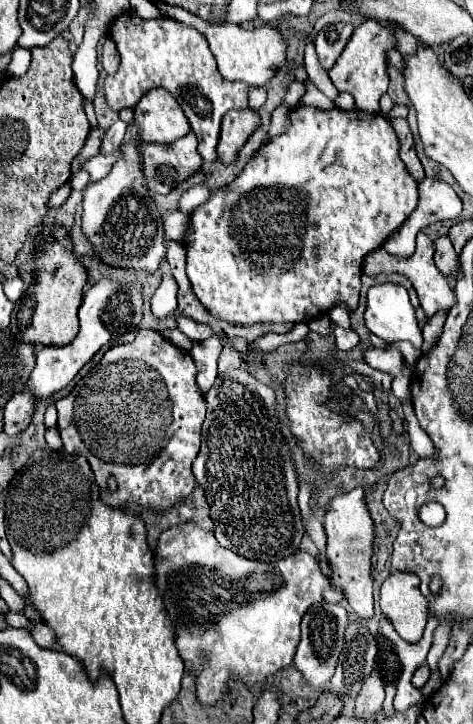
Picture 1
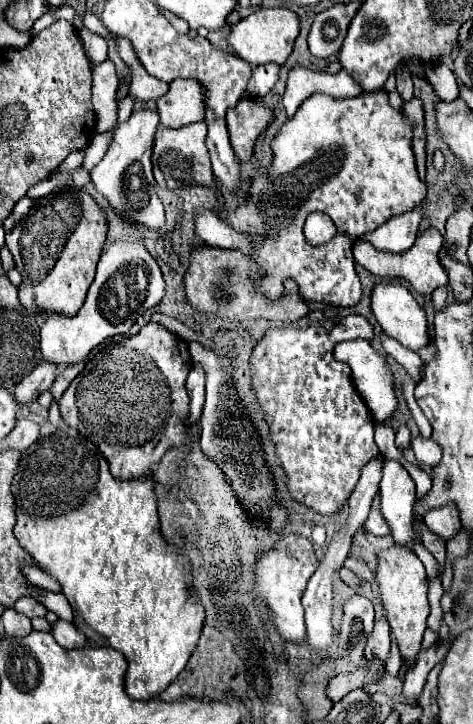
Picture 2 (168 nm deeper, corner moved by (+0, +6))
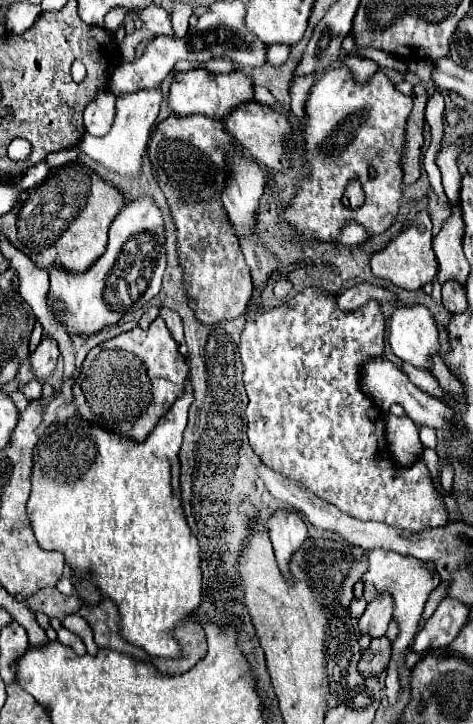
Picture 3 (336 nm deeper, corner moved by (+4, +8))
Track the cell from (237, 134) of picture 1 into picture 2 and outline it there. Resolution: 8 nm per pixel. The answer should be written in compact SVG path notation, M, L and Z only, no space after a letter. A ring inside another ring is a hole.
M249 96L241 98L237 106L227 110L227 128L229 128L231 144L241 162L251 160L255 140L273 120L275 120L273 110Z

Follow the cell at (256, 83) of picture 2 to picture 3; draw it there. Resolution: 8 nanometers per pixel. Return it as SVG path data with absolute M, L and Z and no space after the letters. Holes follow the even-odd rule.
M273 44L267 48L267 64L271 66L281 66L289 56L289 46L281 46L281 44Z

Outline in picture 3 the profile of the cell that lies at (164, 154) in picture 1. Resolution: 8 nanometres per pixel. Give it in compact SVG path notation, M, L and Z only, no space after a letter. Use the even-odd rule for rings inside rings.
M171 114L157 124L149 140L149 162L153 166L153 176L171 204L177 226L179 260L185 270L189 302L195 310L195 318L203 324L241 316L251 298L251 274L221 204L229 146L231 138L223 124L201 114L187 118Z

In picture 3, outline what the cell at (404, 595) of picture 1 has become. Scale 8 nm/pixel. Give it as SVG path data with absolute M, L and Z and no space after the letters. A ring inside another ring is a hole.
M375 548L367 552L367 562L369 568L363 576L365 582L373 582L377 594L389 594L393 598L393 620L399 626L399 636L393 642L393 654L391 654L391 662L387 668L387 678L385 678L385 696L387 696L387 708L393 708L397 704L397 696L399 696L399 682L397 682L397 664L401 660L401 654L409 648L411 640L415 638L415 634L419 632L417 622L421 618L423 606L427 602L427 596L431 594L433 588L439 586L439 576L427 568L425 562L413 558L413 556L403 556L397 554L393 550L383 550L383 548Z

